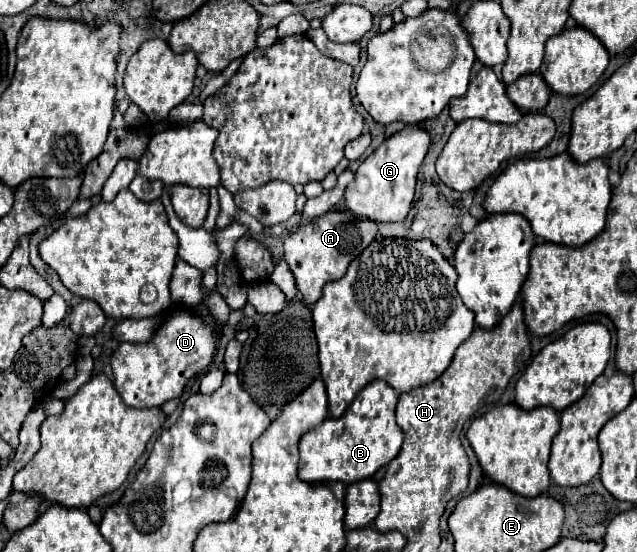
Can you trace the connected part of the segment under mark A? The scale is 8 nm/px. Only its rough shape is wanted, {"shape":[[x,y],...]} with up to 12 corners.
{"shape":[[328,211],[284,241],[308,305],[376,239],[376,223]]}

